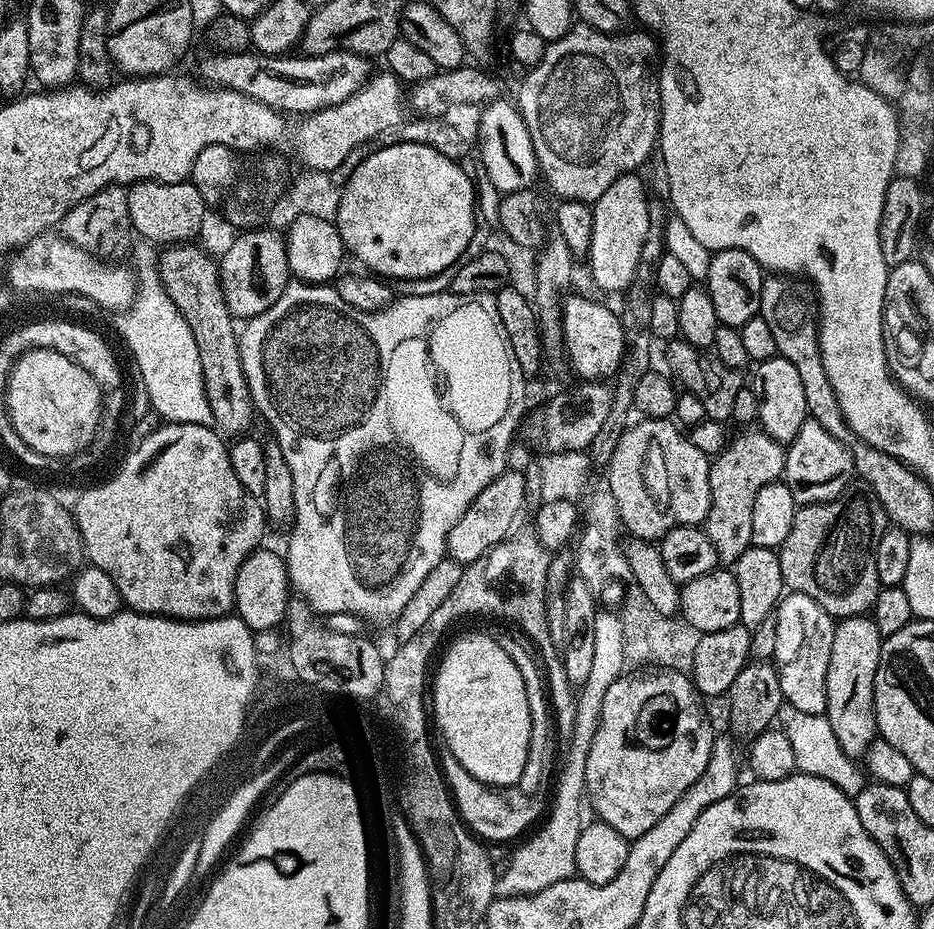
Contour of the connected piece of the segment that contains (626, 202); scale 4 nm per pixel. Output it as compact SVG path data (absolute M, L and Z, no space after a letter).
M636 174L614 178L606 194L592 205L594 234L586 263L592 267L592 280L608 292L623 293L631 284L637 269L642 242L650 228L649 194Z

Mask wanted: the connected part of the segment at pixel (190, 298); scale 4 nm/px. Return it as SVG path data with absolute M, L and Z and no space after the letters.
M172 246L167 249L168 252L159 257L158 267L162 273L162 279L164 282L164 288L170 295L172 295L172 301L178 306L178 310L182 314L182 318L186 318L186 326L190 326L190 334L194 334L194 346L198 346L198 358L200 359L200 365L202 366L202 382L204 383L204 393L206 394L206 402L208 403L207 415L212 416L211 423L214 425L217 432L223 434L228 438L240 438L252 428L252 419L257 419L258 413L256 410L256 403L252 400L250 394L250 386L246 382L246 374L242 370L242 358L240 357L240 338L238 335L237 321L230 314L230 310L226 306L226 300L222 294L222 286L220 285L220 269L215 259L211 260L206 253L200 248L192 248L196 246Z

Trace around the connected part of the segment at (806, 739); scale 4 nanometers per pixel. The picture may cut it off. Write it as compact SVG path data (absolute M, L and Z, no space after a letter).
M783 707L778 717L782 725L782 731L786 738L790 738L790 747L794 749L794 762L797 769L805 776L817 776L842 790L842 794L855 797L862 794L866 783L866 772L860 768L855 759L838 746L838 738L834 738L834 730L830 730L830 722L827 715L802 714L802 710L794 710L790 707Z

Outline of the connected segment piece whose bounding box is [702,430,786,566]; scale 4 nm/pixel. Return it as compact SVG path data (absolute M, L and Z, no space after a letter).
M763 430L755 431L737 440L735 437L708 466L710 510L702 527L714 546L717 561L724 566L732 566L753 545L750 530L754 526L754 498L758 498L758 490L777 483L784 475L785 445L772 440Z

